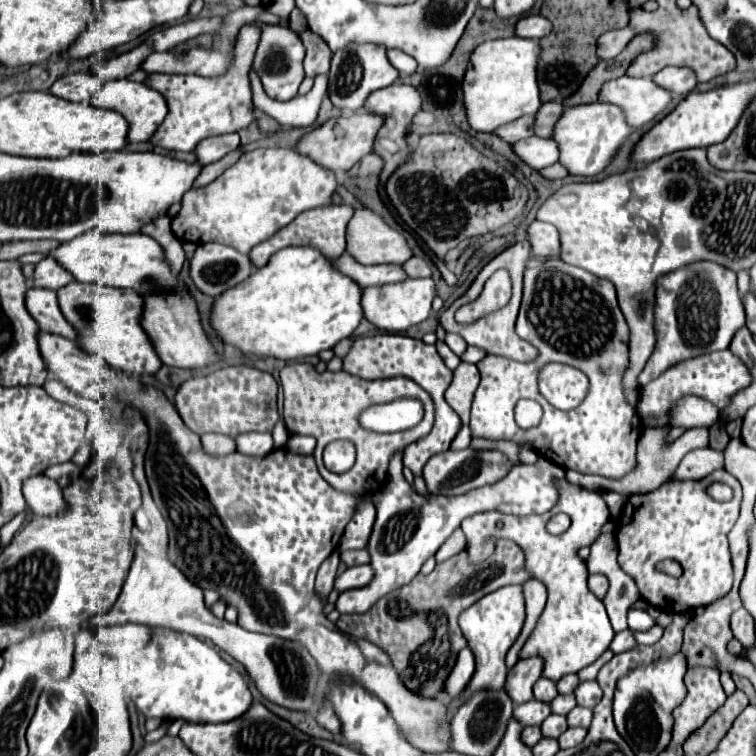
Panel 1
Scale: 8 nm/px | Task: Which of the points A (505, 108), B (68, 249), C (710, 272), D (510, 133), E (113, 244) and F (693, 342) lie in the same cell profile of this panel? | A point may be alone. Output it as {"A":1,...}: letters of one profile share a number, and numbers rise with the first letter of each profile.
{"A":1,"B":2,"C":3,"D":4,"E":2,"F":3}

